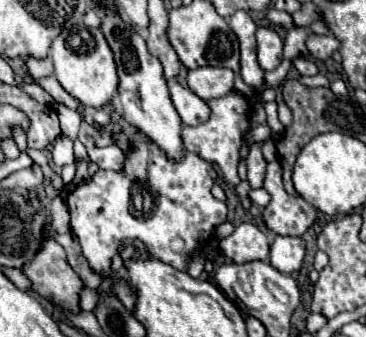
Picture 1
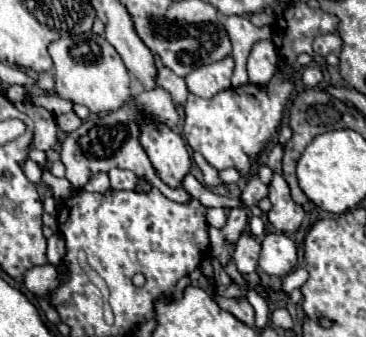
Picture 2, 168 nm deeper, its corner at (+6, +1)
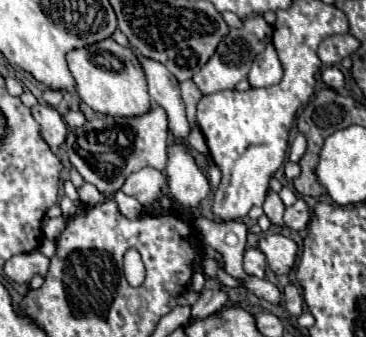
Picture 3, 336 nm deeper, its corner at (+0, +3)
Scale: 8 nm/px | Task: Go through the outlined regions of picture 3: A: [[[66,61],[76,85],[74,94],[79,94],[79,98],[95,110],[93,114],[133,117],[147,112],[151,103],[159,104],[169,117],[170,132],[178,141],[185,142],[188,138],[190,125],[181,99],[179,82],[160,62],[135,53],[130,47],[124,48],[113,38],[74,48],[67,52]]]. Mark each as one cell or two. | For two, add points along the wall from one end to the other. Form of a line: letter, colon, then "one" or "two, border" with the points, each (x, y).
A: two, border (136, 53), (146, 81), (147, 93), (152, 102)

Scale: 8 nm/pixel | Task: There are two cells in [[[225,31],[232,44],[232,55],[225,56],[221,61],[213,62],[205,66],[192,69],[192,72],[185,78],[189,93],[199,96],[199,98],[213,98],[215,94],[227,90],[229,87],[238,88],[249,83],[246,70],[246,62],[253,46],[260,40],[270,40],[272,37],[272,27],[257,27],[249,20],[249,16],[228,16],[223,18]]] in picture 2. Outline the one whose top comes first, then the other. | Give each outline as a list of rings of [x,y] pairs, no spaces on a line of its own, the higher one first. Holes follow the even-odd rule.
[[[228,16],[223,18],[225,31],[232,44],[232,56],[235,69],[231,77],[232,87],[244,86],[249,83],[246,62],[253,46],[260,40],[270,40],[272,27],[257,27],[249,20],[249,16]]]
[[[232,55],[225,56],[221,61],[192,69],[185,78],[189,93],[199,98],[213,98],[215,94],[232,87],[231,77],[235,69]]]

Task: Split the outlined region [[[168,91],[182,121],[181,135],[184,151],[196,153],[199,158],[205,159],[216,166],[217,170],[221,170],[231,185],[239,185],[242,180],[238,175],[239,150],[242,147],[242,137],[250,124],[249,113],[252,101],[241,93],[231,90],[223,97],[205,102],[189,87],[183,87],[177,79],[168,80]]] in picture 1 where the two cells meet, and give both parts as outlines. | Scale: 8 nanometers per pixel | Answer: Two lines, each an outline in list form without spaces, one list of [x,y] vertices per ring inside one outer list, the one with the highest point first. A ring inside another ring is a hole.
[[[177,79],[168,80],[168,91],[182,124],[196,126],[207,122],[211,117],[208,102],[200,99],[189,87],[183,87]]]
[[[231,90],[227,95],[218,99],[208,100],[211,109],[211,117],[205,123],[196,126],[182,124],[182,142],[184,151],[190,151],[205,159],[208,163],[221,170],[225,179],[231,185],[239,185],[242,180],[238,175],[238,163],[240,162],[240,151],[242,147],[242,137],[246,132],[250,120],[252,101],[241,93]]]

